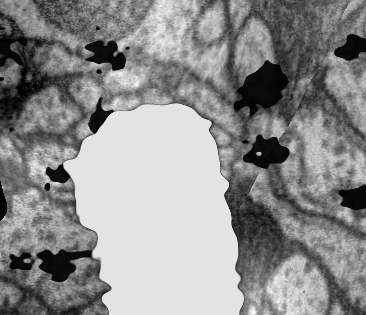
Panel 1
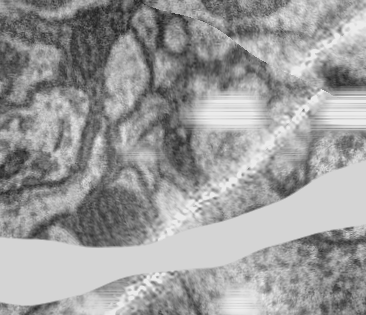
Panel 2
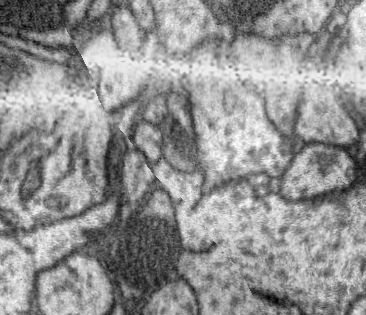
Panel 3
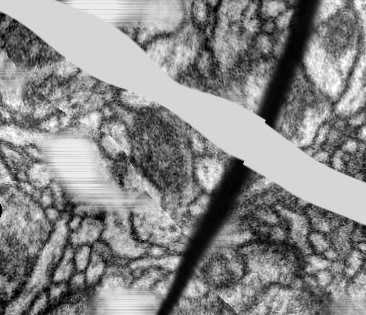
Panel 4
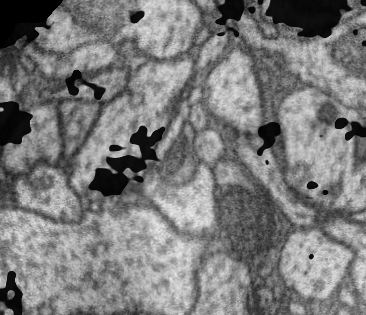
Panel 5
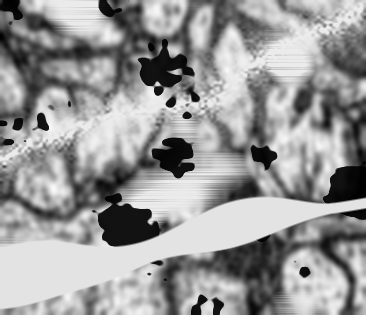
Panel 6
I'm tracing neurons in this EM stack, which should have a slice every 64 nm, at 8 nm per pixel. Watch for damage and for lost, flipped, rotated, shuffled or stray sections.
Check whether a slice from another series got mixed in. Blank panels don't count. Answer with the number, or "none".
4

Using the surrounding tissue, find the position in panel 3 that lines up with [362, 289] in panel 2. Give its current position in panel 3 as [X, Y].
[326, 257]

